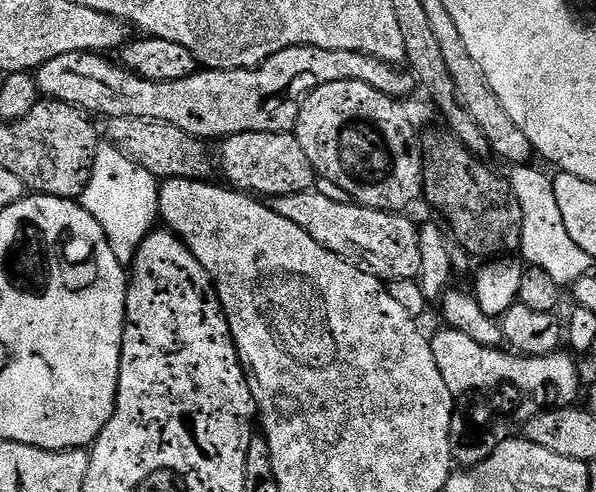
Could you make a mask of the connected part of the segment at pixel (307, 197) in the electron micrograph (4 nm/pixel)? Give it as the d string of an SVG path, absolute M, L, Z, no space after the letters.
M319 189L276 195L270 200L269 206L281 213L285 221L301 225L301 229L305 229L305 233L309 233L317 245L370 271L381 281L414 280L418 276L421 269L419 227L411 224L406 214L375 211L354 201L341 204L335 200L334 194L322 195Z

